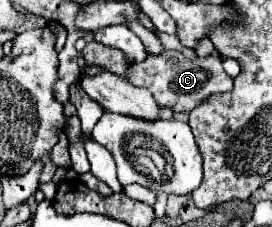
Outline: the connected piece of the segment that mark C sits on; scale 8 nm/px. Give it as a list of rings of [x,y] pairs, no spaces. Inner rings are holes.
[[[214,49],[208,57],[196,59],[184,57],[180,51],[162,51],[160,55],[148,55],[144,61],[132,63],[132,67],[128,69],[128,81],[138,87],[146,87],[158,105],[168,107],[174,113],[188,113],[210,93],[222,93],[222,89],[230,91],[234,87],[234,79],[224,71],[222,61],[224,57],[218,53],[218,49]]]

